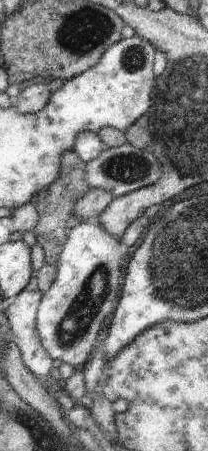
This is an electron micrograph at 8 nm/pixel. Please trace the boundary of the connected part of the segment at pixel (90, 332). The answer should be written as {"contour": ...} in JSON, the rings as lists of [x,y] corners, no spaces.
{"contour":[[[94,220],[83,221],[68,232],[56,264],[55,280],[51,288],[43,293],[36,316],[39,338],[52,359],[58,358],[61,362],[71,364],[78,369],[88,362],[93,348],[98,346],[97,336],[103,328],[103,323],[108,322],[120,297],[124,252],[125,248],[121,242]]]}

